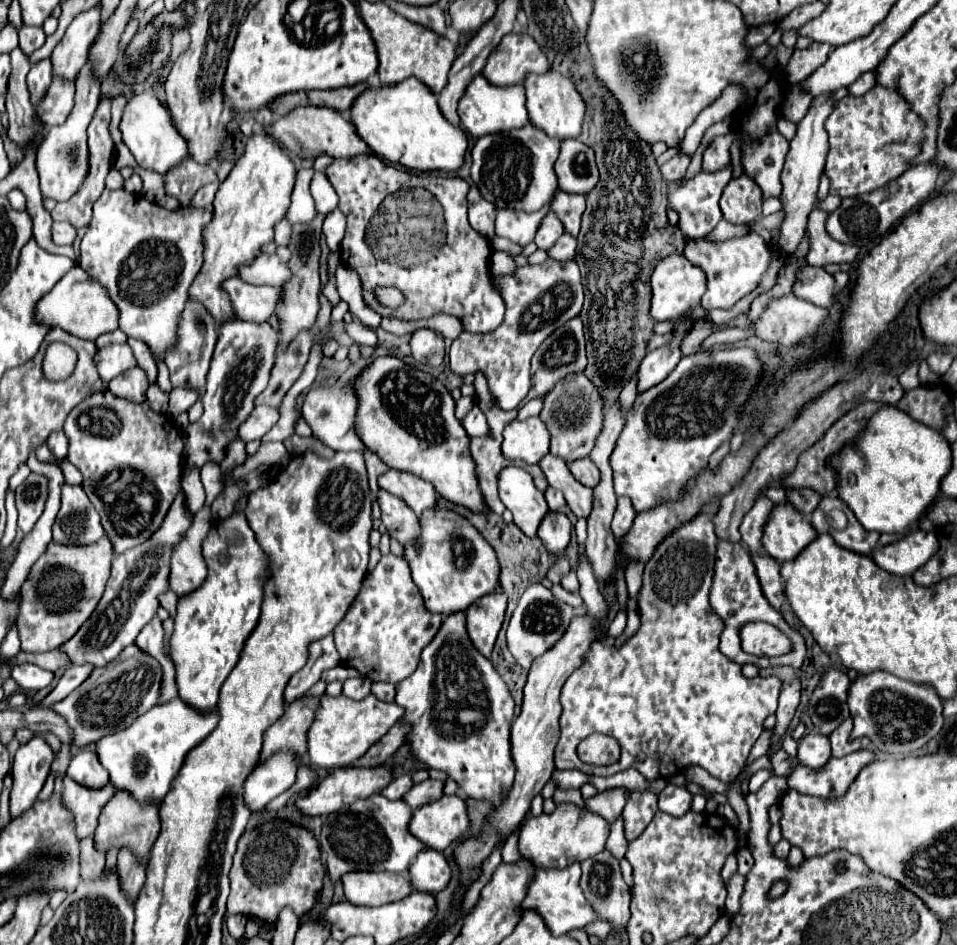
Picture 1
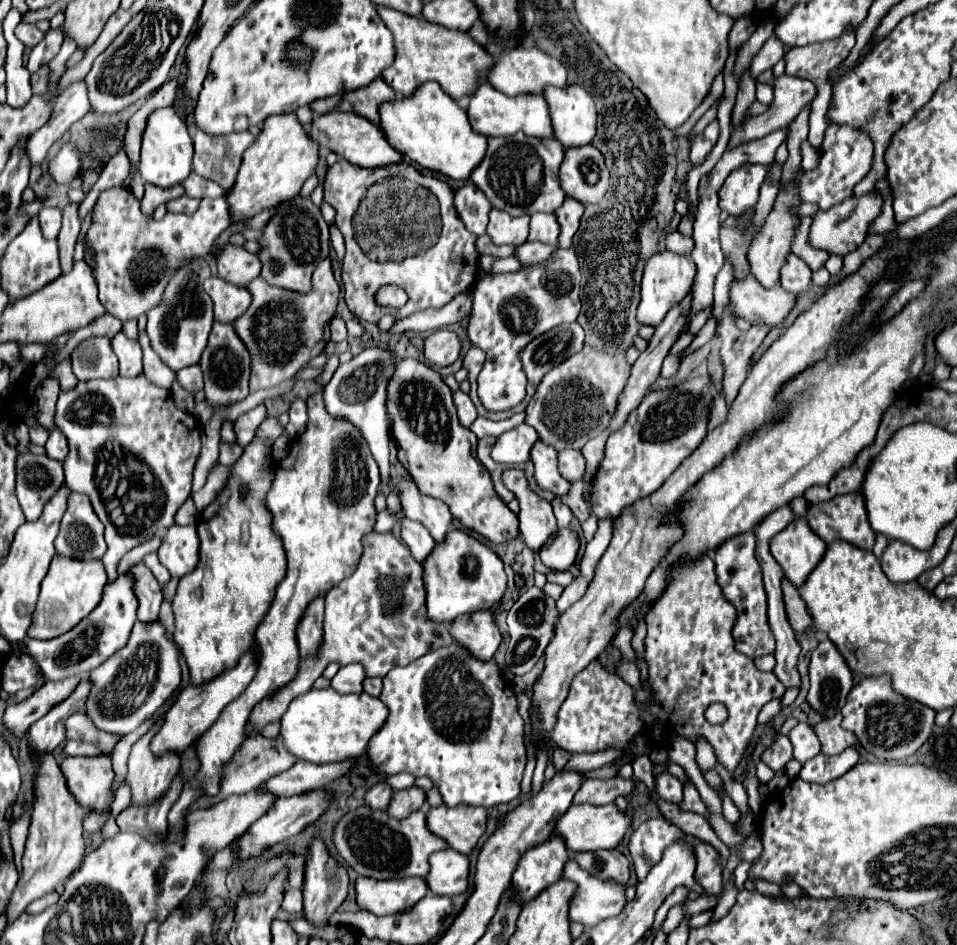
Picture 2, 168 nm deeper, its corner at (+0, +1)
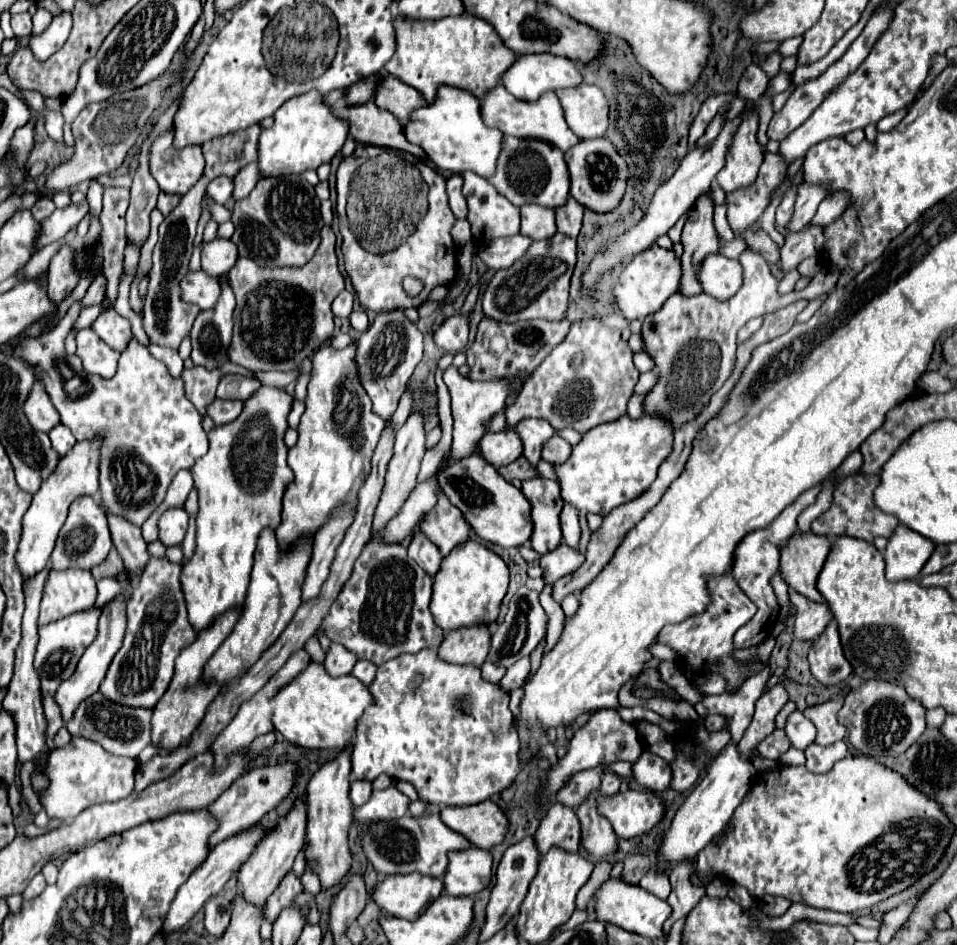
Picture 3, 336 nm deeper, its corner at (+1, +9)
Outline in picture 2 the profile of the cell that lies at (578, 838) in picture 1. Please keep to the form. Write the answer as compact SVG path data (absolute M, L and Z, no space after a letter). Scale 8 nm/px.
M572 804L568 812L558 820L554 834L562 836L570 850L584 852L584 850L600 850L600 848L616 848L624 834L632 826L632 816L620 812L616 804L606 806L592 806L592 804Z

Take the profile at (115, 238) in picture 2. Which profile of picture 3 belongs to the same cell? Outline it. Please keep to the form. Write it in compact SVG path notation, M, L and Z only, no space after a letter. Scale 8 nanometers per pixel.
M249 164L245 166L235 178L233 178L233 196L231 200L237 202L237 200L243 200L243 196L249 196L249 192L255 188L259 180L259 170L257 170L257 164Z

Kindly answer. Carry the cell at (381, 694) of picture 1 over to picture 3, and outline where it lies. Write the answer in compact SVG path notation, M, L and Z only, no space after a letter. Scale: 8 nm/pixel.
M359 660L353 668L353 676L359 678L365 686L369 686L373 682L375 672L377 672L377 666L373 662L367 662L367 660Z

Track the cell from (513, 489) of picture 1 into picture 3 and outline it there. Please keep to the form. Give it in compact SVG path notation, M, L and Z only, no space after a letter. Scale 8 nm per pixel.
M547 478L522 481L522 492L531 504L533 521L533 550L545 554L561 544L559 512L563 500L559 486Z

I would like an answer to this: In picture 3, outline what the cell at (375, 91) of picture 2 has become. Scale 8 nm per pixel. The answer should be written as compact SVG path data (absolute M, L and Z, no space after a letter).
M381 72L373 102L377 102L379 108L385 108L393 116L397 116L401 122L407 122L409 114L415 108L421 108L427 104L415 88L403 84L395 76L391 76L389 72Z

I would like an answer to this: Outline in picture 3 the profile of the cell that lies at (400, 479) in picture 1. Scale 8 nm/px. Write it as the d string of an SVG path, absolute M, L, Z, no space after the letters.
M445 494L437 496L433 512L421 520L421 532L425 532L429 540L441 548L443 556L469 538L469 528L471 526L465 522L459 508L453 506Z

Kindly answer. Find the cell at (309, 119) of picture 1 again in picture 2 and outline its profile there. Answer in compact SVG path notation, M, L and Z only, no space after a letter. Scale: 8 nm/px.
M334 110L334 112L314 118L314 128L312 128L310 136L314 140L318 140L322 146L328 146L340 158L346 158L348 162L358 164L358 166L378 168L378 166L388 166L388 164L396 164L402 160L402 154L386 142L382 128L378 124L372 124L370 120L354 114L354 112Z

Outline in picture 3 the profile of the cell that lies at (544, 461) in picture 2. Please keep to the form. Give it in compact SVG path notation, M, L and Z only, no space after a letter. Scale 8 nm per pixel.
M527 418L527 420L521 420L521 424L517 424L515 430L519 432L519 436L523 440L523 454L525 454L525 458L533 464L533 468L537 468L537 464L541 460L541 448L555 434L551 424L547 424L545 420Z

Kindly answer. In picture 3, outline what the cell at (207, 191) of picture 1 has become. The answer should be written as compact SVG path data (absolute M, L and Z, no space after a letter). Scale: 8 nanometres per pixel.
M159 192L159 198L157 198L157 208L161 210L163 216L167 216L177 204L181 202L181 196L169 196L165 192Z

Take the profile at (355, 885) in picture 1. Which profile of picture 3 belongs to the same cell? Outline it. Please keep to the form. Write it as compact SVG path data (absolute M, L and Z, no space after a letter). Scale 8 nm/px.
M411 872L385 876L373 886L371 898L387 914L395 918L415 920L423 912L423 908L429 906L441 892L443 892L441 878Z

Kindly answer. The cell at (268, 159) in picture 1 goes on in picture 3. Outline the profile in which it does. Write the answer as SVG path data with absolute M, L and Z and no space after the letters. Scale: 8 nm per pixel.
M317 92L293 96L293 100L281 104L281 108L273 114L273 120L273 126L265 128L257 140L257 166L261 176L317 170L323 162L329 162L347 140L347 124L331 114Z

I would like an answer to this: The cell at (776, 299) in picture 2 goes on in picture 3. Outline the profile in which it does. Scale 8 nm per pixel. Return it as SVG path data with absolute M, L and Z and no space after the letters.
M709 254L699 278L703 292L717 300L729 300L741 286L741 264L739 260L725 258L721 254Z

